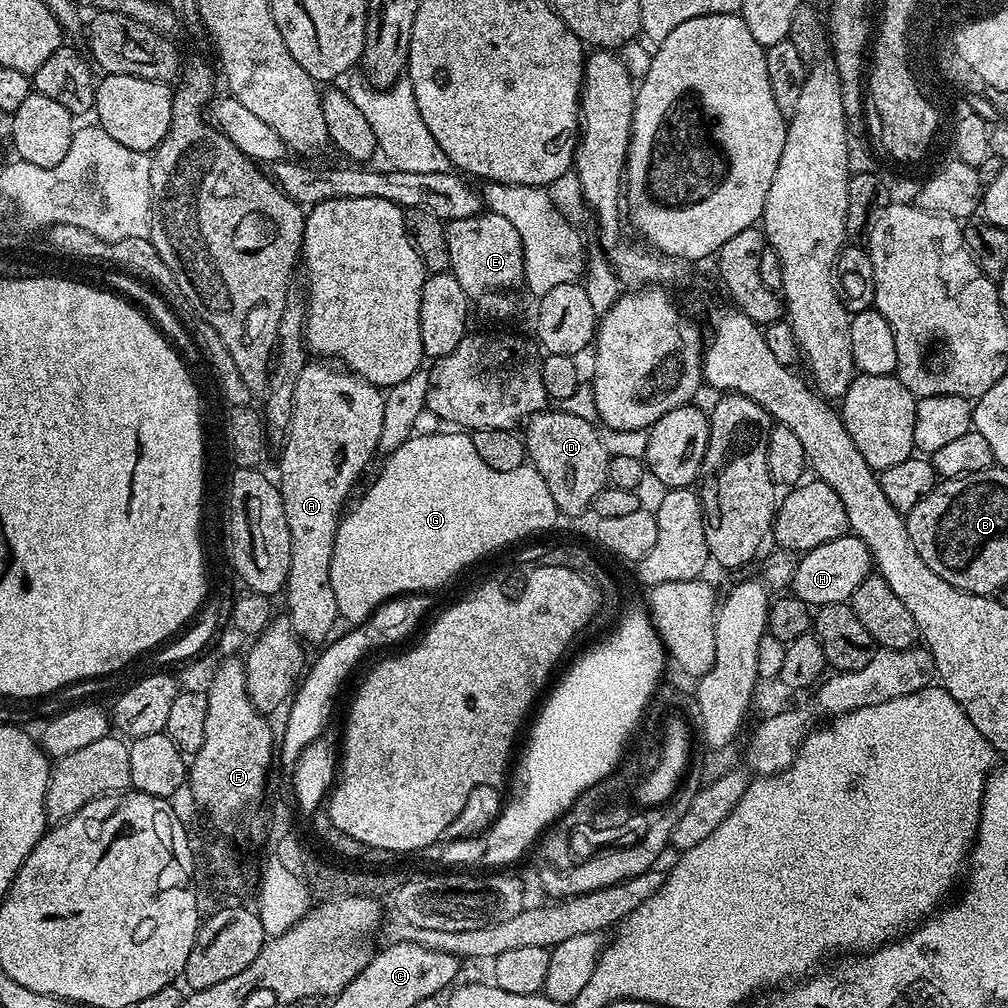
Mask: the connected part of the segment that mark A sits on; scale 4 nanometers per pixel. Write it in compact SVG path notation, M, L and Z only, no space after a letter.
M328 362L316 363L320 364L308 364L296 374L292 420L282 444L284 453L280 456L280 480L278 479L282 506L286 510L286 526L290 526L292 555L286 585L286 618L292 623L296 635L308 646L323 645L333 635L332 627L338 624L334 586L330 586L330 562L334 554L336 528L341 522L345 511L344 503L347 502L356 479L363 474L364 467L371 462L372 456L377 455L376 447L382 434L384 417L384 396L375 384L366 382L343 367L333 366Z

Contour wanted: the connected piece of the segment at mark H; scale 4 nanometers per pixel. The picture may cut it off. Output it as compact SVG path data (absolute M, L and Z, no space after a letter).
M845 534L822 546L814 546L800 556L790 592L809 606L842 604L851 601L855 590L862 586L864 580L873 575L873 572L874 563L867 545L858 537Z

